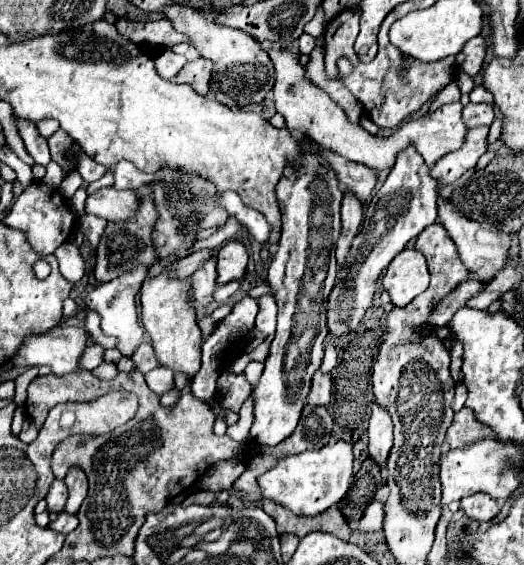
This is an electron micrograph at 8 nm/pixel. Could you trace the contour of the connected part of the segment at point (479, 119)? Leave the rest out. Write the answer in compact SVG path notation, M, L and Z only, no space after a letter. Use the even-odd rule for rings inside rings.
M469 103L463 107L463 121L467 127L479 127L479 125L491 125L493 123L493 105L489 103Z

